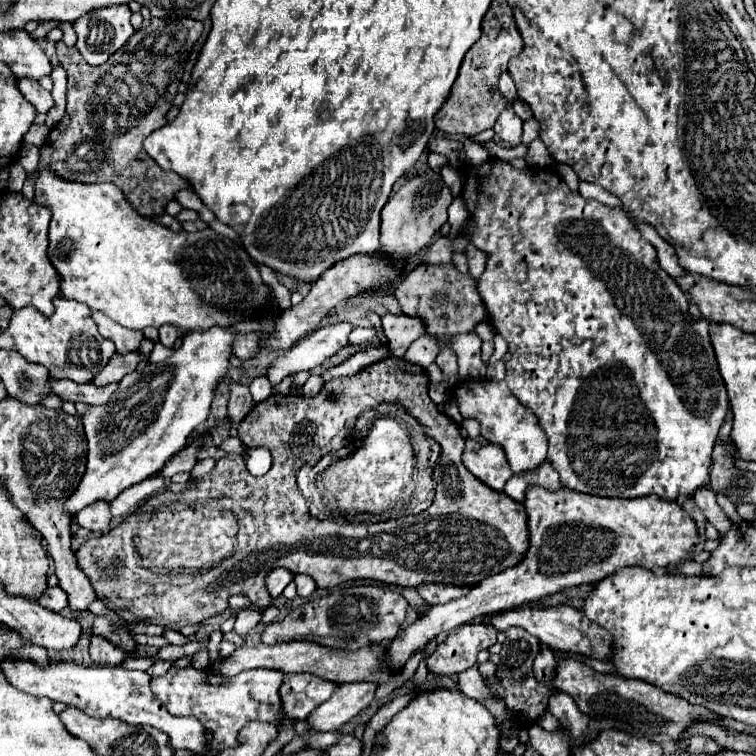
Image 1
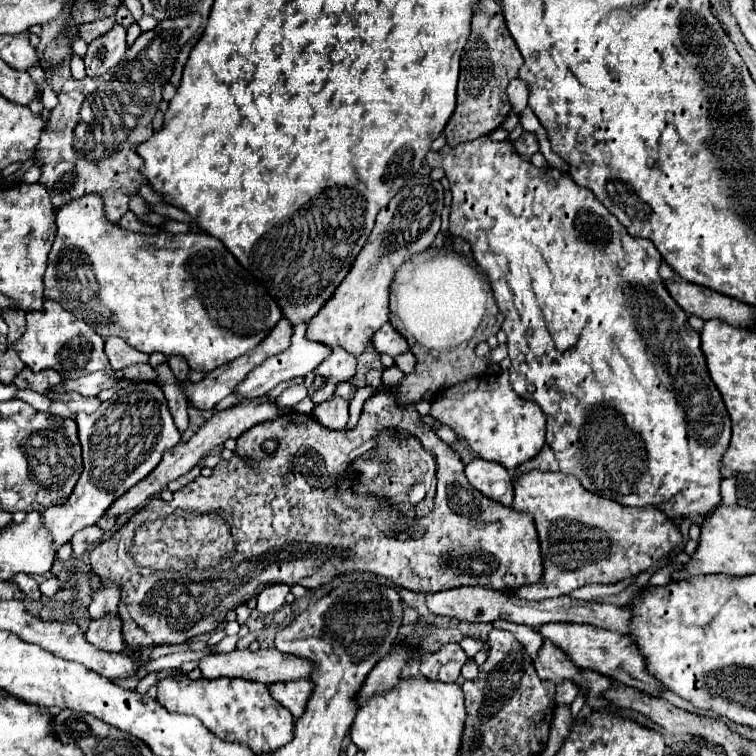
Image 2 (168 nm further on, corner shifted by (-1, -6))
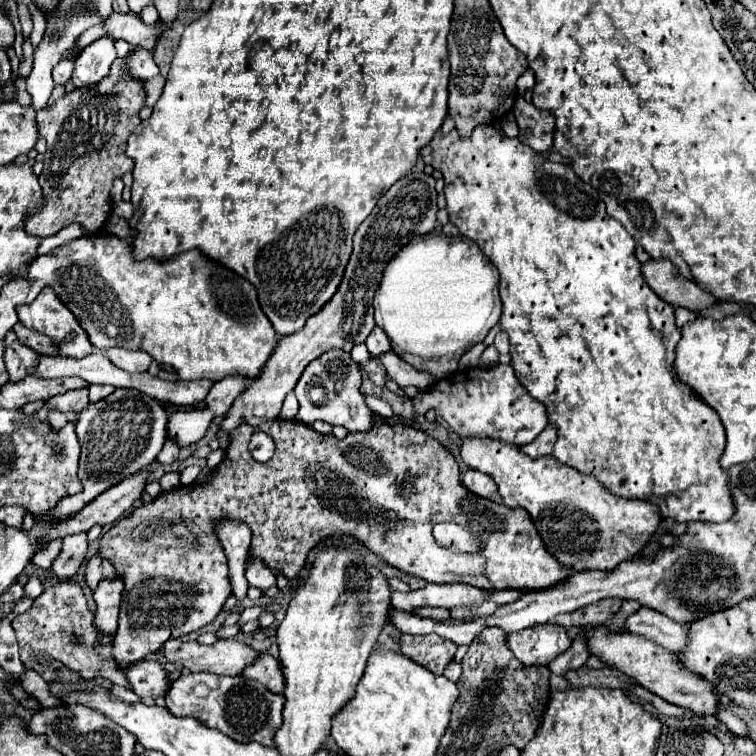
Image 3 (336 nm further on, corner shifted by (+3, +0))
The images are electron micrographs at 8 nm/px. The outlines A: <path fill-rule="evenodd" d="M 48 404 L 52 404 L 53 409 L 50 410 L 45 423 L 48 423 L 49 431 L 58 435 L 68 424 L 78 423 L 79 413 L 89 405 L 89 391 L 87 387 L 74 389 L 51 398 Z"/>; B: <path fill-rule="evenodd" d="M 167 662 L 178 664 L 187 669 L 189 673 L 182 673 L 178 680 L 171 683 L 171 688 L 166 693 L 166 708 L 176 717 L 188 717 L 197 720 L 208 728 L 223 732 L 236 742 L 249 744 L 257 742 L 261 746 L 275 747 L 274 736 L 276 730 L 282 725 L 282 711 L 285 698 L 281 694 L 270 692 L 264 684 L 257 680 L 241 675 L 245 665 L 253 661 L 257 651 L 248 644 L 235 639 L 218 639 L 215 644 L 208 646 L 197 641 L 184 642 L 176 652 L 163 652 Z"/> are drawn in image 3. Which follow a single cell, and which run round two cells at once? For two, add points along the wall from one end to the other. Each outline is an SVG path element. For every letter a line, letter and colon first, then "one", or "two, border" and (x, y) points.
A: two, border (53, 409), (57, 408), (60, 411), (75, 411), (78, 413)
B: two, border (189, 672), (215, 673), (240, 675)

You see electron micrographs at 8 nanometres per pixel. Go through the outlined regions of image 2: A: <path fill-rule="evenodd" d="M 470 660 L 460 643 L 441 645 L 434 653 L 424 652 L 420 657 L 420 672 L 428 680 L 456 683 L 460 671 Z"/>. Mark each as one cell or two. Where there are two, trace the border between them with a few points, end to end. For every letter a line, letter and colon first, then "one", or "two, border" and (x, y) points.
A: one

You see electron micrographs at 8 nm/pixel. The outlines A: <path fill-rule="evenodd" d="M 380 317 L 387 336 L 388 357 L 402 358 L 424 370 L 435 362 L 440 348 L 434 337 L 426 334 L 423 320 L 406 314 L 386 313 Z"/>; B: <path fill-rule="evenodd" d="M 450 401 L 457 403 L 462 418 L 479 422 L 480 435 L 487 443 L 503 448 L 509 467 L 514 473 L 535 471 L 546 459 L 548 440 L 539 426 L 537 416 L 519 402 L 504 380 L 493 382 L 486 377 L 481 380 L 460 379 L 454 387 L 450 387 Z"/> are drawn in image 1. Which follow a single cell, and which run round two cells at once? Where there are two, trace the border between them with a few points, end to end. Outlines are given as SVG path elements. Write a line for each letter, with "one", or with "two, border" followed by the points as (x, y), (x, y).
A: two, border (425, 334), (420, 335), (404, 351), (404, 358)
B: one

